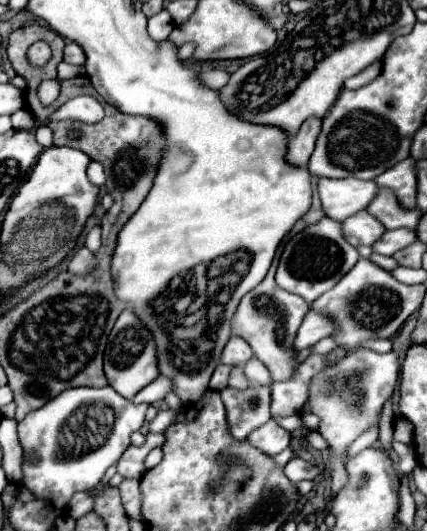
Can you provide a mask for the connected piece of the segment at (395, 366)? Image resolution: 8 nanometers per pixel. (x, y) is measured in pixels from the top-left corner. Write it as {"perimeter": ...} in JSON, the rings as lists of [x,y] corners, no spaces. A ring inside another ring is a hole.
{"perimeter":[[[359,348],[357,352],[345,354],[337,362],[325,366],[321,372],[317,372],[309,382],[309,398],[305,406],[311,410],[311,414],[317,414],[321,418],[319,422],[319,434],[329,444],[331,452],[331,478],[333,478],[333,492],[341,490],[345,486],[345,472],[343,472],[343,448],[349,448],[349,444],[359,438],[365,430],[369,430],[373,424],[379,422],[381,410],[385,400],[393,394],[399,380],[399,356],[397,352],[379,354],[373,350]]]}

